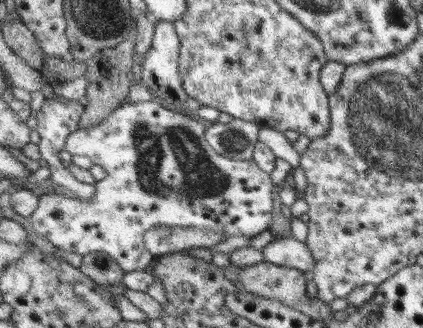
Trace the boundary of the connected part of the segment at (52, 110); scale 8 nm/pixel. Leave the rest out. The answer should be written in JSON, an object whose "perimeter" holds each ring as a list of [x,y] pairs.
{"perimeter":[[[52,99],[48,103],[43,103],[41,110],[36,115],[37,126],[36,131],[40,135],[40,155],[42,155],[41,163],[46,164],[51,170],[50,180],[58,186],[61,190],[67,192],[70,196],[78,196],[78,200],[88,202],[96,196],[96,186],[92,184],[85,184],[78,181],[66,168],[65,163],[61,161],[60,151],[66,145],[67,136],[79,128],[79,120],[81,114],[84,112],[85,106],[78,101],[69,101],[68,103],[60,103],[57,99]]]}

